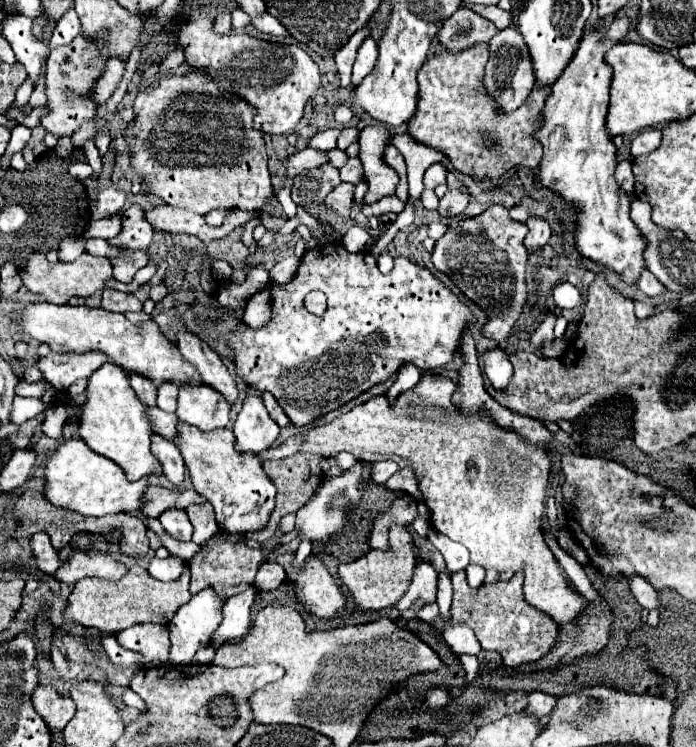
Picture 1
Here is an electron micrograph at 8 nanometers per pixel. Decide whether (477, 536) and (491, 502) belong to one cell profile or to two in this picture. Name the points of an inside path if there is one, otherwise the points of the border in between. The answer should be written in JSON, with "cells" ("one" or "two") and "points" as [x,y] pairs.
{"cells":"one","points":[[494,520]]}

